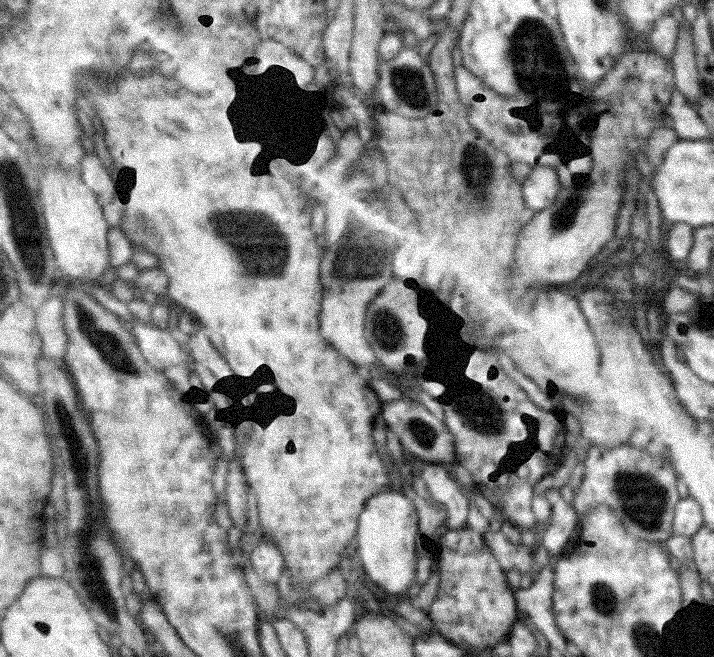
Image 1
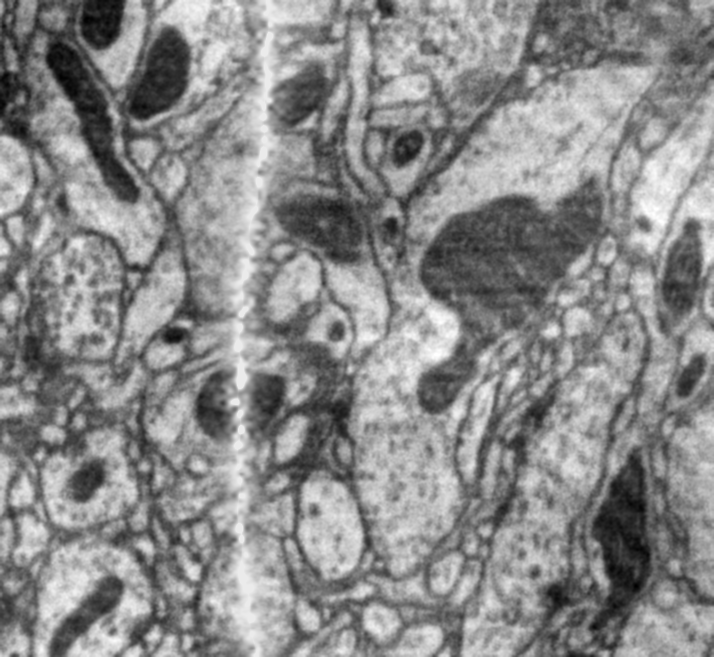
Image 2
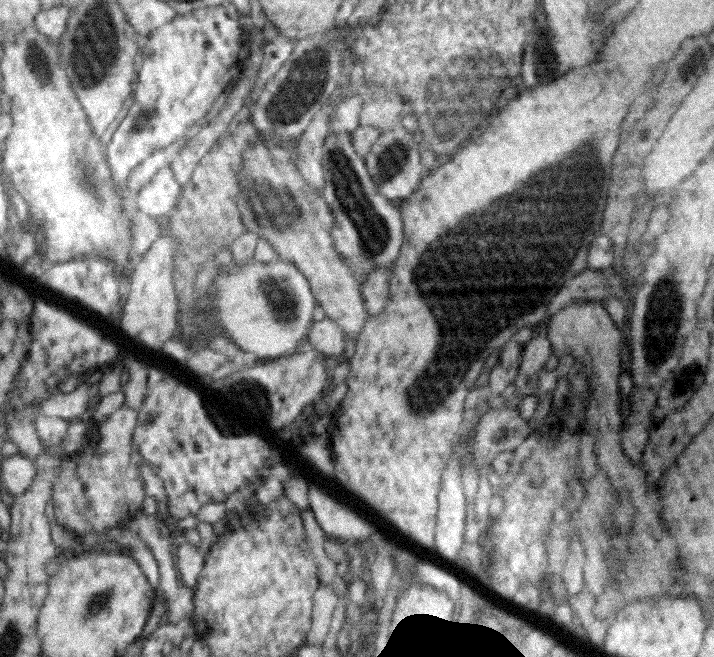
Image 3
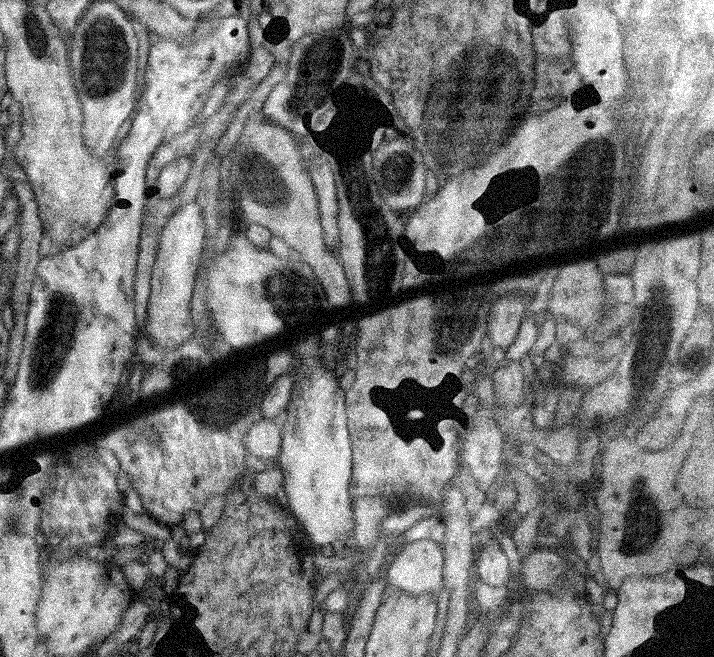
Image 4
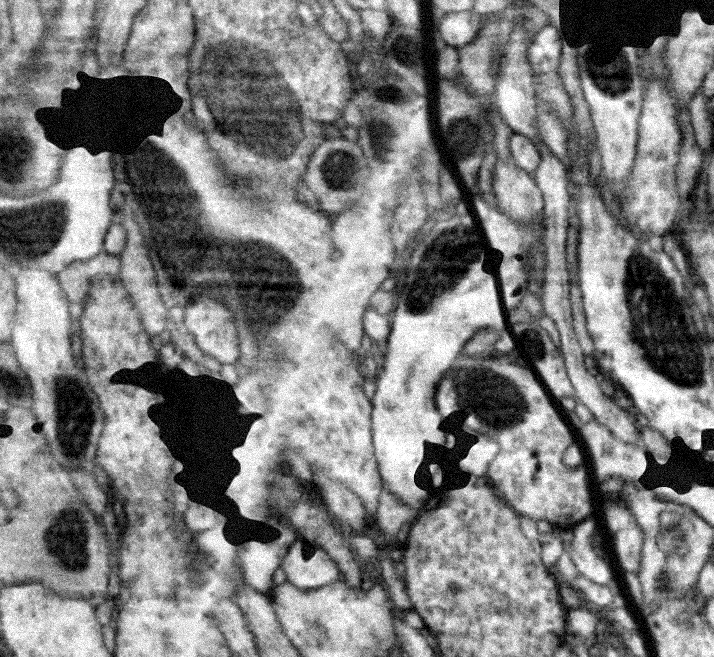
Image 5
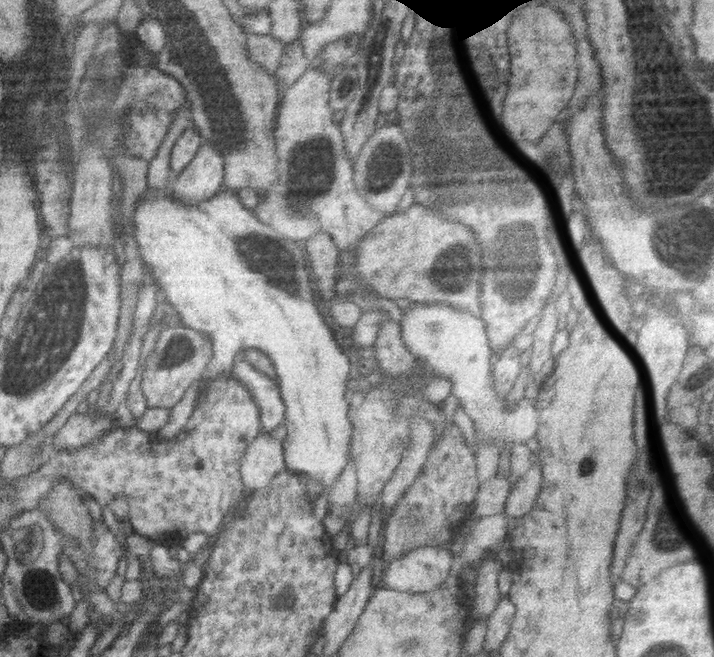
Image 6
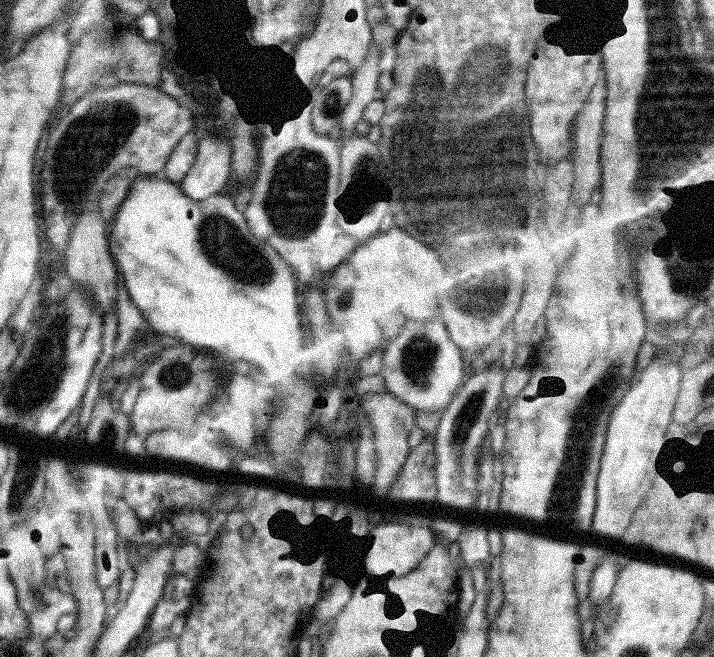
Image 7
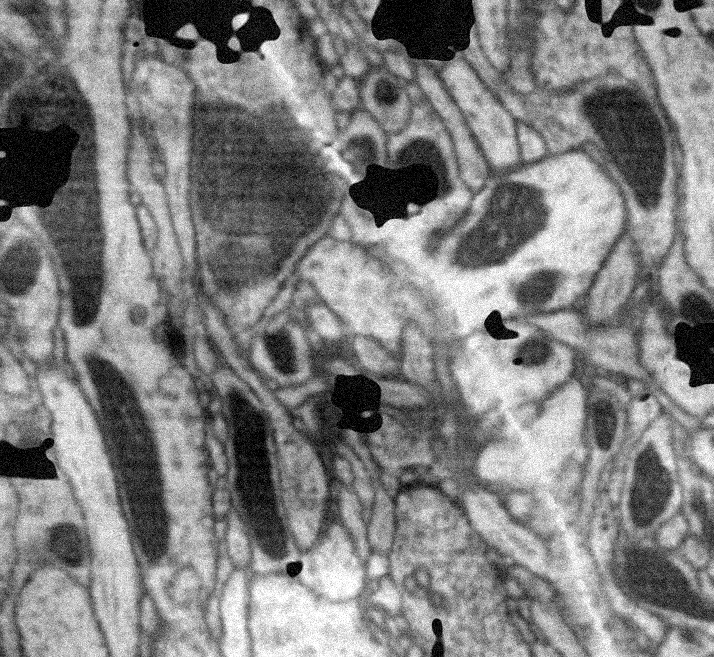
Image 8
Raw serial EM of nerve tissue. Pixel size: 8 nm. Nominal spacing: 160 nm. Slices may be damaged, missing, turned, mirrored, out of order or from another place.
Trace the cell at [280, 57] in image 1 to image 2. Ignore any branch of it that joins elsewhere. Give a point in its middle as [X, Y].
[415, 88]

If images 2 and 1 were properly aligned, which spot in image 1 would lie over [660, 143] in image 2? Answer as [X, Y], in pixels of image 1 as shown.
[58, 138]

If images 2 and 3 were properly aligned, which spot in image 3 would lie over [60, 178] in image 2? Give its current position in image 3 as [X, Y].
[48, 207]

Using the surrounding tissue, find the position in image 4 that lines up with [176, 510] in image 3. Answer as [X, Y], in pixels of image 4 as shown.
[159, 511]

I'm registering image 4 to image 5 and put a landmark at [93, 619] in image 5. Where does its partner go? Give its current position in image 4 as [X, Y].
[617, 602]

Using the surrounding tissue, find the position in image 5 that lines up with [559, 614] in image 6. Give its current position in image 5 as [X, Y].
[173, 630]

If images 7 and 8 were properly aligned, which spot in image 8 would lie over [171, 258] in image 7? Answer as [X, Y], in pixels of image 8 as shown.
[542, 240]

